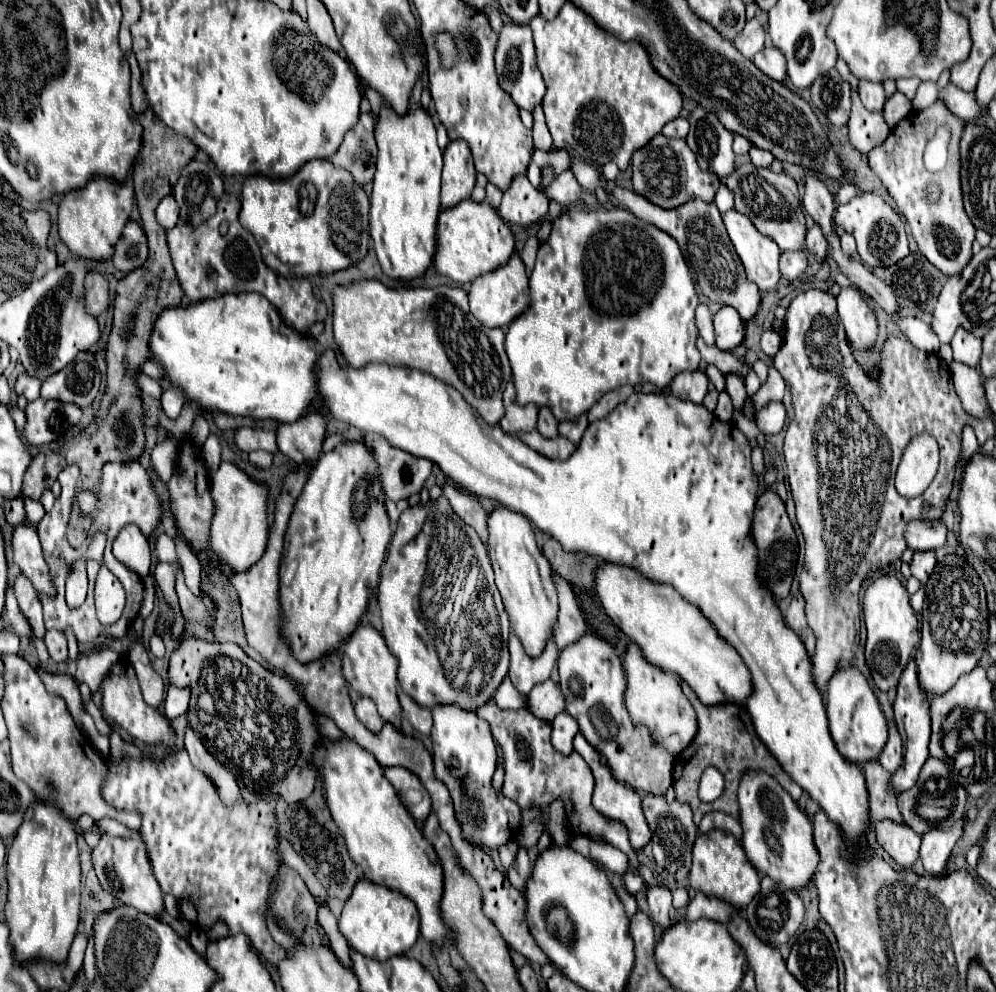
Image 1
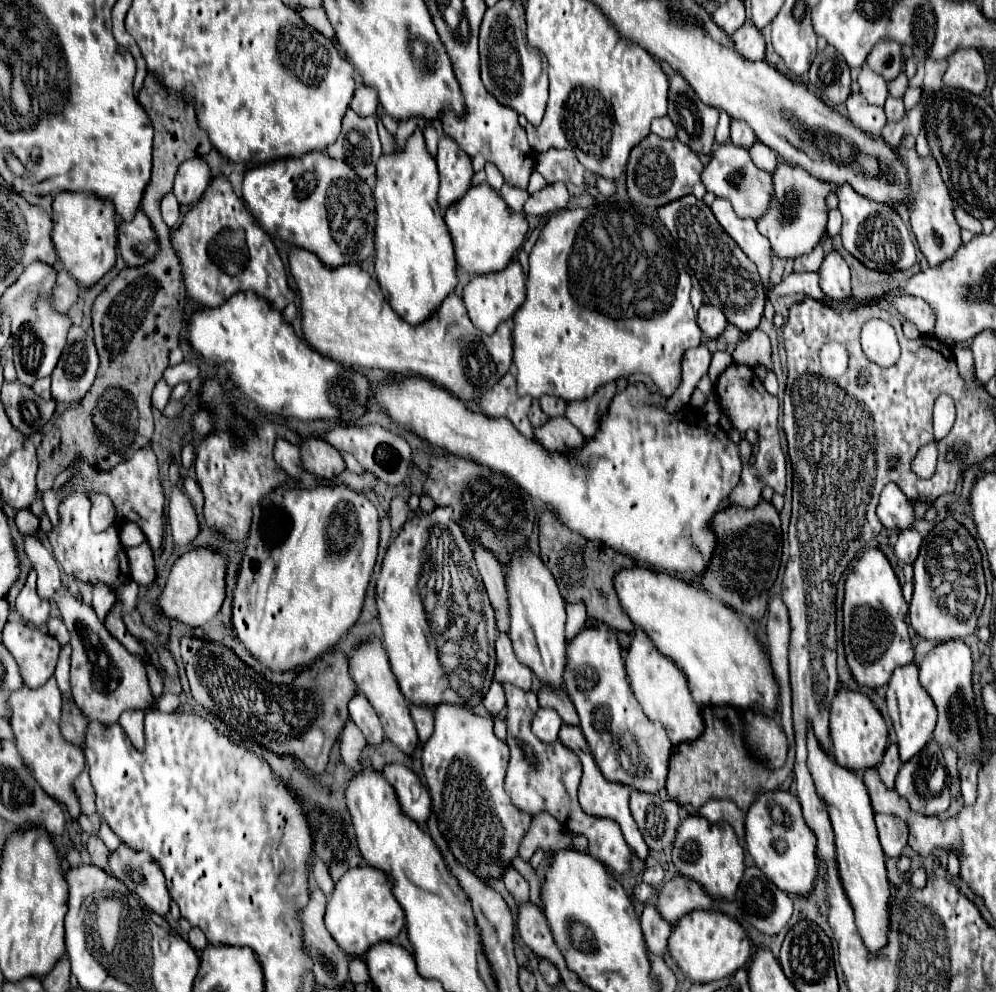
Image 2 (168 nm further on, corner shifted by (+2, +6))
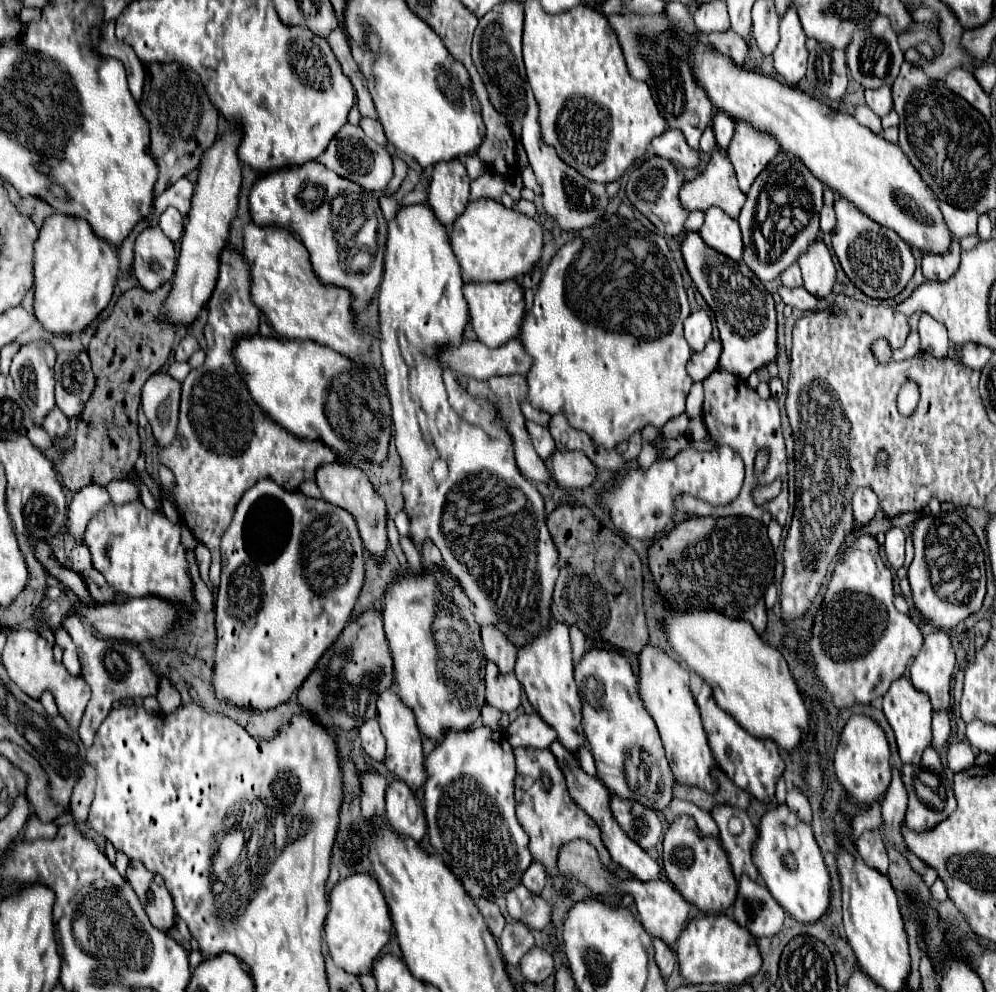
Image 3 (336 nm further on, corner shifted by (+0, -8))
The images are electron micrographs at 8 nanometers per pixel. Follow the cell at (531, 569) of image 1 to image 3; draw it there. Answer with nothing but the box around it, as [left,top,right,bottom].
[515,617,585,753]

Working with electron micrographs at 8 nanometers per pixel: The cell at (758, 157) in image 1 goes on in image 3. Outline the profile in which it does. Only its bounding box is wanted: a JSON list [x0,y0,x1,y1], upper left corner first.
[713,115,735,149]

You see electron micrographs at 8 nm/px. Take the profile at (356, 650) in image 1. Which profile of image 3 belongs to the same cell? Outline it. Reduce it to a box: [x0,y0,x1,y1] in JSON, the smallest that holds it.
[377,691,425,789]

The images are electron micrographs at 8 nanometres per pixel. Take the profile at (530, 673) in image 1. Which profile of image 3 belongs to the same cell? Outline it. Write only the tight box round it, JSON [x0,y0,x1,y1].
[485,663,523,713]

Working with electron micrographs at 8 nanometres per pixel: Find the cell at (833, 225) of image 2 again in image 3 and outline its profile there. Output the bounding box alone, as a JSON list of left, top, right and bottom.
[821,207,835,233]

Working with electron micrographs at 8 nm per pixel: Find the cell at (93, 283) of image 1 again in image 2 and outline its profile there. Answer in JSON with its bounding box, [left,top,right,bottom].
[51,271,79,313]

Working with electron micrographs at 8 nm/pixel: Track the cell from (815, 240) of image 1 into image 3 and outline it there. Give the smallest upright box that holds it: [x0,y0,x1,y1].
[781,263,803,287]

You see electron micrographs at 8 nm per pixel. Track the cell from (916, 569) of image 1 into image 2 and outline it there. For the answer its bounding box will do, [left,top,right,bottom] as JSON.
[893,529,923,563]

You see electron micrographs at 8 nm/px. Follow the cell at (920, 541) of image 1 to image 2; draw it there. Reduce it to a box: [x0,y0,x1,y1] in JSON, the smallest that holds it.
[877,483,913,529]

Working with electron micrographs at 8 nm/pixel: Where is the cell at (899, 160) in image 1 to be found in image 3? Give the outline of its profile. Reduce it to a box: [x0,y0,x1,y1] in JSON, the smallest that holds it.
[923,239,961,281]

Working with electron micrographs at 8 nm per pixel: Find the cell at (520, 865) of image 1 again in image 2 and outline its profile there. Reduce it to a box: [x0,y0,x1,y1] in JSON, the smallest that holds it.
[503,869,529,905]

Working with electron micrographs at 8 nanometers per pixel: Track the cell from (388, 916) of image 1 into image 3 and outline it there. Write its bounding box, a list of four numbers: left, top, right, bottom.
[325,873,393,975]

